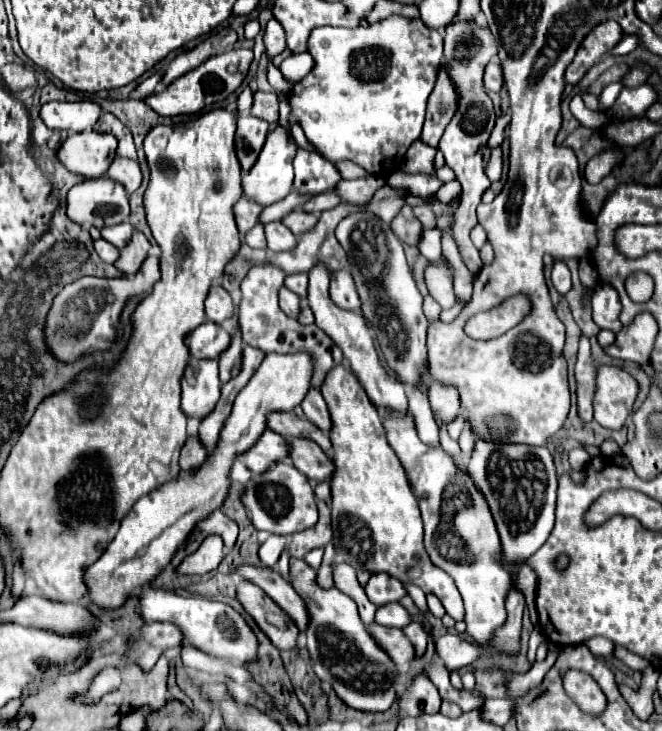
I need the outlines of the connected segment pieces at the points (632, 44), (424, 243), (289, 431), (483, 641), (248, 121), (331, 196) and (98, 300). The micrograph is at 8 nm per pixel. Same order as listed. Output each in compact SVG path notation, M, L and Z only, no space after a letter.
M636 35L625 36L609 54L610 56L619 57L624 56L634 49L639 44L639 38Z
M438 227L424 230L418 244L418 250L429 262L440 259L442 230Z
M269 413L267 415L267 427L279 433L286 440L289 437L305 437L315 441L327 455L331 455L331 441L327 435L323 435L311 421L301 419L293 413Z
M385 411L383 425L389 445L401 459L401 465L411 483L411 491L417 497L425 527L423 543L431 557L431 563L453 577L465 601L467 635L477 645L487 645L493 629L505 623L505 599L507 589L511 589L509 573L495 559L495 553L501 551L501 543L491 511L469 475L461 473L455 467L453 459L441 447L433 449L419 441L411 413L401 415Z
M241 115L237 119L235 149L237 149L241 169L245 173L255 165L255 161L259 157L259 151L265 143L267 129L269 129L269 123L263 121L263 119L257 119L253 115Z
M329 189L327 193L321 193L321 195L317 195L317 197L311 197L311 199L303 205L303 209L305 209L307 213L321 213L321 211L333 209L333 207L339 205L339 203L341 203L339 193L337 193L335 189Z
M147 257L141 269L131 277L131 281L121 279L97 279L81 277L79 283L67 285L57 297L47 315L47 343L55 357L61 361L73 361L87 351L87 347L107 349L109 341L115 337L119 313L131 295L149 291L159 281L159 257Z

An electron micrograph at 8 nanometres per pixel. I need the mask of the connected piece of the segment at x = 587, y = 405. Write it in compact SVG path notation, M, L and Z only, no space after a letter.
M581 335L579 355L575 365L577 379L577 411L583 421L593 421L593 391L595 391L595 367L591 365L591 347L589 339Z

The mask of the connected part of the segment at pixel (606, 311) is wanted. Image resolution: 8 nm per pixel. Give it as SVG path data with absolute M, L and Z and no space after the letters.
M597 283L593 289L593 297L591 297L591 307L593 307L593 321L601 327L601 329L609 329L609 331L619 331L623 325L619 323L619 311L621 311L621 303L619 303L619 295L615 293L615 289L607 283Z

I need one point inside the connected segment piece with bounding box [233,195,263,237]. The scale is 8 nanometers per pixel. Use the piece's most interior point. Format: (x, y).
(246, 211)

